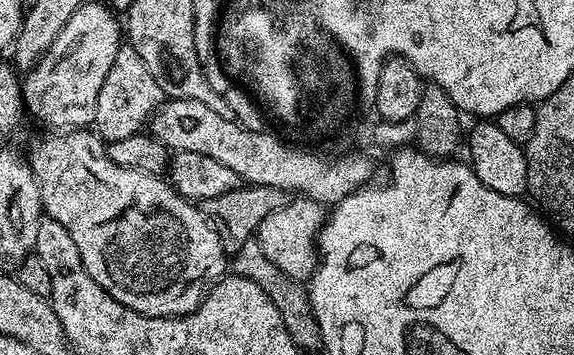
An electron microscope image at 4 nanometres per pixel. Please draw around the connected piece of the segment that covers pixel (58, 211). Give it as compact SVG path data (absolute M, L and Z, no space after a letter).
M91 130L54 131L46 136L50 137L40 138L28 152L30 170L40 187L42 212L72 235L72 243L76 243L88 275L112 299L145 317L183 317L198 308L203 290L190 288L197 281L209 287L228 269L228 255L220 243L220 235L201 208L182 197L159 174L116 164L105 142Z

